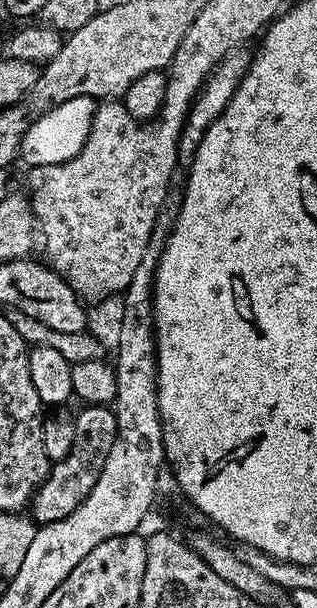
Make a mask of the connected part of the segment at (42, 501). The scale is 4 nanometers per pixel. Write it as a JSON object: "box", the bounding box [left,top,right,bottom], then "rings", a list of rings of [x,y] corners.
{"box":[28,404,116,525],"rings":[[[87,404],[76,415],[76,442],[72,442],[72,450],[68,450],[68,458],[51,463],[50,473],[46,481],[34,492],[34,499],[28,508],[33,519],[39,525],[60,522],[88,498],[92,486],[100,478],[100,470],[104,470],[104,462],[108,458],[108,450],[112,450],[112,442],[116,438],[116,418],[113,407],[104,404]]]}

